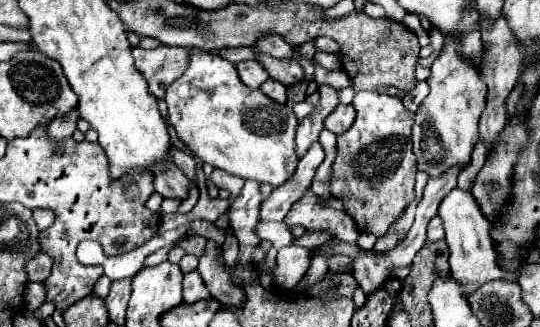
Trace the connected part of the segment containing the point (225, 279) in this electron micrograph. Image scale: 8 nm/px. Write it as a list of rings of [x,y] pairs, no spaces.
[[[208,240],[204,256],[200,258],[198,270],[202,274],[206,288],[212,292],[212,296],[216,300],[220,300],[226,306],[242,306],[244,304],[244,300],[246,300],[244,290],[232,282],[230,272],[224,266],[222,244]]]

